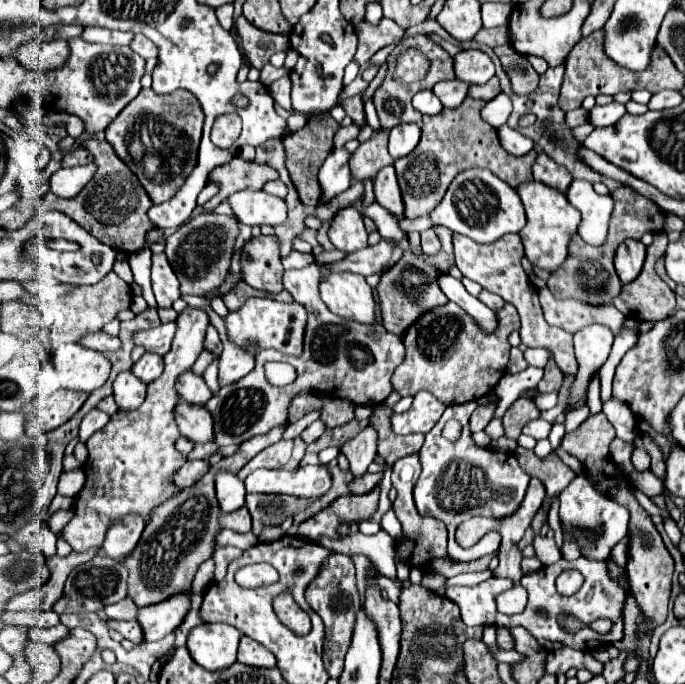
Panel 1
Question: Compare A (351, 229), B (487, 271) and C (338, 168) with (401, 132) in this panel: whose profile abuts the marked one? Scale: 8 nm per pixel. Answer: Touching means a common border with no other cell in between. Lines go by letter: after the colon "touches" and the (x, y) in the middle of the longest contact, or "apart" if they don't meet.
A: apart
B: apart
C: apart

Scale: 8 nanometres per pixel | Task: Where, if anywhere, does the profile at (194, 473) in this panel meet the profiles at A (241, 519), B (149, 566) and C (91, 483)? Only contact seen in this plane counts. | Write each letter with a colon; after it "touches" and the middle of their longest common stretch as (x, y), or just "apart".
A: apart
B: touches (196, 482)
C: touches (175, 474)

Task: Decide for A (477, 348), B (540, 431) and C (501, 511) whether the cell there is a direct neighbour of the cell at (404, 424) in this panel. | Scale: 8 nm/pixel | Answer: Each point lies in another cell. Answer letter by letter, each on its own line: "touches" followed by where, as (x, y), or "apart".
A: touches (432, 394)
B: apart
C: touches (438, 421)

